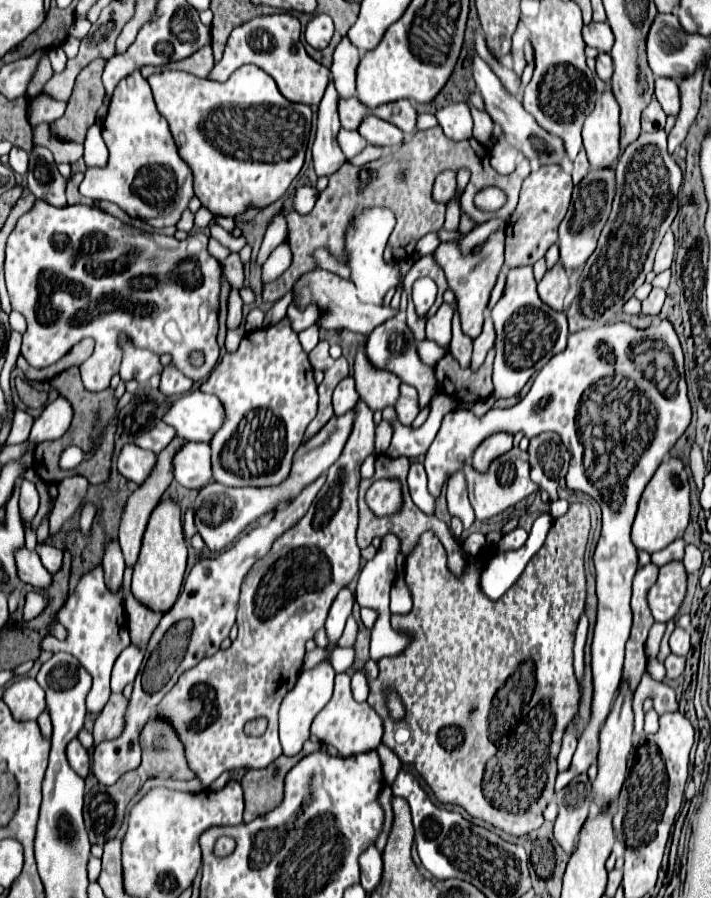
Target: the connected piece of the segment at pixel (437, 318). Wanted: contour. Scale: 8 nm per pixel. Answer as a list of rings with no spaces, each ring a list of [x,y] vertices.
[[[443,303],[437,313],[427,319],[427,337],[429,341],[435,341],[439,347],[449,349],[451,343],[451,317],[453,317],[453,307],[449,303]]]

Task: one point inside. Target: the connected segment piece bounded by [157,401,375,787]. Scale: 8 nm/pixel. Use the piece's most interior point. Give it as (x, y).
(285, 600)

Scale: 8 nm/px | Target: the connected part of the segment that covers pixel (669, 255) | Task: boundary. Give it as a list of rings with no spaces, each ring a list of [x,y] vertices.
[[[669,231],[669,233],[663,237],[661,245],[659,245],[653,271],[655,271],[655,273],[661,273],[661,271],[669,269],[671,263],[673,263],[673,257],[675,257],[675,235],[673,235],[673,231]]]

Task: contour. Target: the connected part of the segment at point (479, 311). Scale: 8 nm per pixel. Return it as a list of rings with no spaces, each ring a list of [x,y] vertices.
[[[497,231],[483,243],[483,251],[479,255],[469,253],[469,255],[463,257],[455,243],[441,243],[437,247],[437,251],[433,253],[435,263],[445,271],[447,283],[455,291],[455,297],[457,297],[457,303],[459,303],[459,313],[461,313],[463,333],[471,339],[477,339],[481,329],[483,329],[483,319],[485,319],[483,313],[489,305],[489,297],[491,297],[493,287],[495,287],[497,275],[503,267],[503,241],[505,241],[505,233]]]

